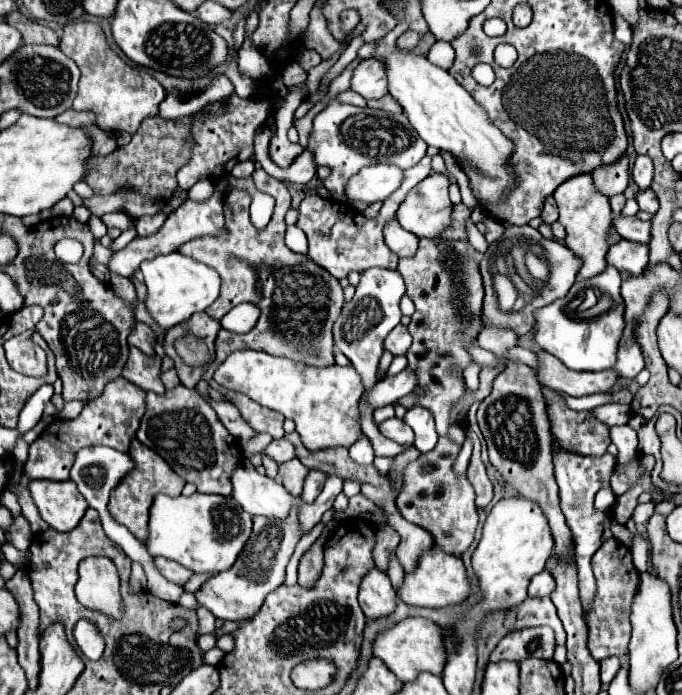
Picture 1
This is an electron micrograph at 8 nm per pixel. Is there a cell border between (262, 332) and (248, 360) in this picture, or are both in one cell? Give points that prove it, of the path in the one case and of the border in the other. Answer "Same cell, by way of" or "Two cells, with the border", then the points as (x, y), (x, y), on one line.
Two cells, with the border (222, 388), (215, 381), (215, 371), (235, 351), (255, 350), (268, 353), (269, 355), (284, 356), (284, 358), (315, 367), (332, 367), (335, 365)

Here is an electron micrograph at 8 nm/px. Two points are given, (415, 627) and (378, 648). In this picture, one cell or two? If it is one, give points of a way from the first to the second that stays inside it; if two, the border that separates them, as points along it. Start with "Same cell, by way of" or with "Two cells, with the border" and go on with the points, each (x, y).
Same cell, by way of (396, 637)

